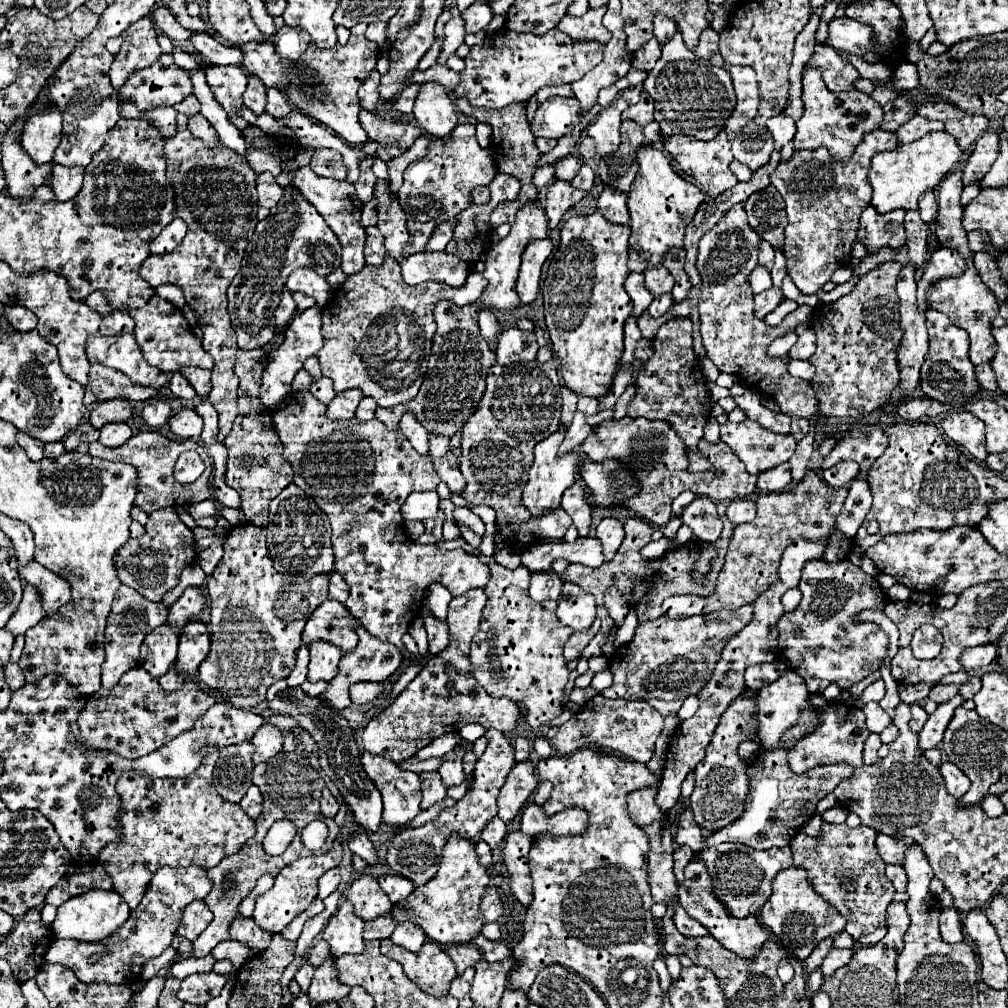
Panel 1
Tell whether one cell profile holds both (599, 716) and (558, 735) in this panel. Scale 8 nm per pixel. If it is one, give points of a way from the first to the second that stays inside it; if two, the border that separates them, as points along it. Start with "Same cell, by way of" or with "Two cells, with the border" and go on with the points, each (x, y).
Same cell, by way of (582, 728)

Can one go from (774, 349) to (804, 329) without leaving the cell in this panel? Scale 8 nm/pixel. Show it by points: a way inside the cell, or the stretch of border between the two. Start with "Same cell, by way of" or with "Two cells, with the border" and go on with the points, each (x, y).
Two cells, with the border (787, 359), (789, 357), (789, 350), (791, 350), (791, 348), (795, 345), (795, 342), (797, 342), (798, 340), (798, 336), (795, 331)

